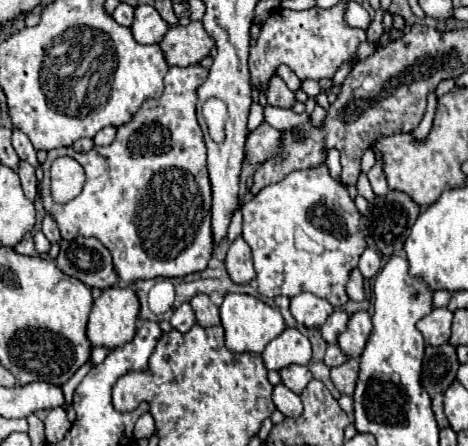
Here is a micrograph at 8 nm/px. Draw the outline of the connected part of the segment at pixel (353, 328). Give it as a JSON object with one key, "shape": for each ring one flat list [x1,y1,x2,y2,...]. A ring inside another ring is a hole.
{"shape":[[358,310,358,312,350,314,350,320,348,320,346,330,338,336,338,346,350,358,356,358,356,356,362,354,362,350,366,346,366,340,370,336,370,330,372,330,370,314,366,310]]}

